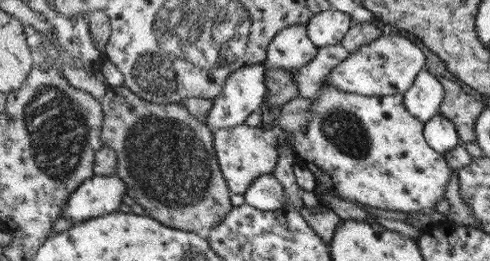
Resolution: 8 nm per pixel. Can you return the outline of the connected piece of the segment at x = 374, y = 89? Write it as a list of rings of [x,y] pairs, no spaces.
[[[389,33],[371,40],[356,52],[349,53],[341,63],[331,68],[325,81],[345,91],[365,96],[403,94],[426,63],[419,48],[403,33]]]

